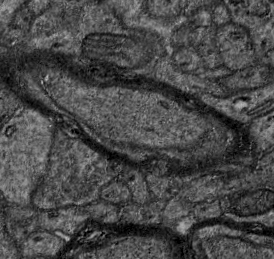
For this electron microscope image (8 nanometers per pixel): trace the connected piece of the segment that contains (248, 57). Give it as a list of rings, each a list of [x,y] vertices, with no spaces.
[[[232,22],[218,27],[216,43],[222,65],[232,72],[255,65],[257,61],[248,31]]]

